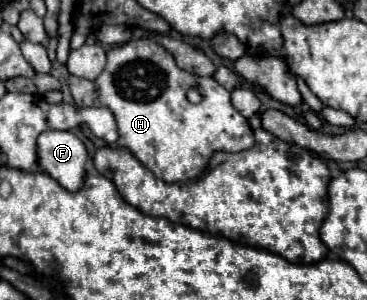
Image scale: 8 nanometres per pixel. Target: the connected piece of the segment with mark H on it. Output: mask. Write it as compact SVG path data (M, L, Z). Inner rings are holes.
M153 38L129 40L111 48L107 66L95 82L69 76L77 108L109 108L119 130L119 140L113 146L127 148L163 182L193 180L203 172L213 152L241 152L255 144L247 118L231 104L229 90L219 90L219 86L215 78L189 76ZM191 88L201 92L203 100L199 104L191 104L185 98Z

